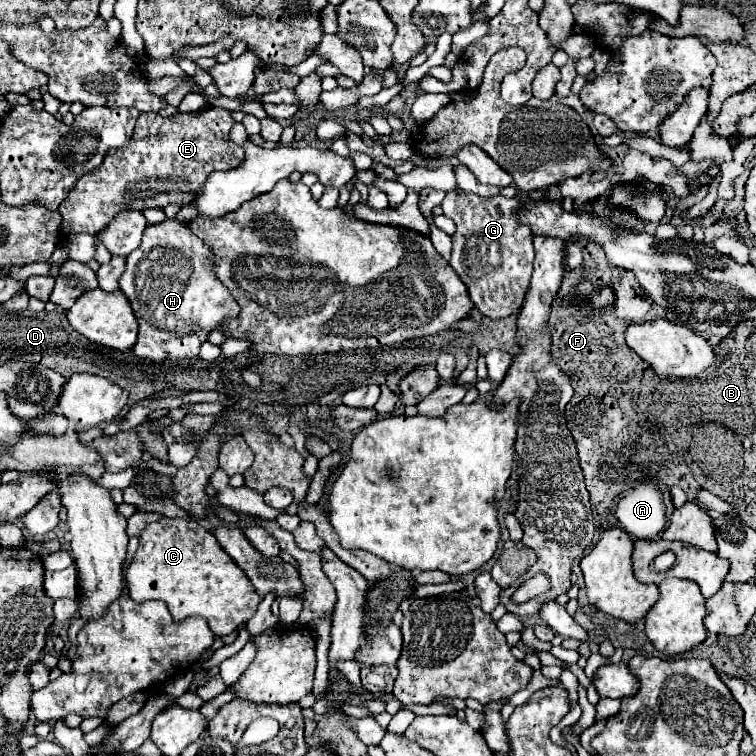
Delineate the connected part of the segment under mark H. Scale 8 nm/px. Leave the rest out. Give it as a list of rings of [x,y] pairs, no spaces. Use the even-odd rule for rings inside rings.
[[[175,219],[145,227],[143,241],[127,255],[127,269],[121,277],[121,291],[139,321],[139,337],[133,345],[137,357],[155,361],[195,357],[219,319],[239,313],[239,305],[211,271],[209,255],[209,247]]]

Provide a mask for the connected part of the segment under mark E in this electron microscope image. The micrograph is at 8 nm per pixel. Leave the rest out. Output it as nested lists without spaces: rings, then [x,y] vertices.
[[[207,107],[197,113],[177,113],[173,117],[161,117],[159,113],[141,113],[131,141],[121,149],[109,151],[105,161],[95,171],[83,175],[73,191],[65,197],[65,201],[61,203],[63,221],[59,231],[65,237],[73,237],[77,233],[97,235],[121,211],[145,211],[155,207],[163,209],[165,205],[193,203],[213,171],[227,171],[239,167],[239,163],[243,161],[243,149],[229,137],[233,125],[235,119],[231,117],[231,111],[223,107]]]

